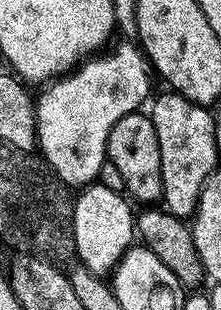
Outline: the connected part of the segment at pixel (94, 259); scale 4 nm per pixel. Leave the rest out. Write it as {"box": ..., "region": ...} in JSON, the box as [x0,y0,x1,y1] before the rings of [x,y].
{"box":[73,183,136,278],"region":[[[92,183],[74,198],[73,235],[75,236],[75,257],[78,264],[84,265],[98,277],[106,278],[114,274],[119,260],[136,240],[136,214],[131,213],[132,202],[123,193],[111,191],[98,183]]]}

